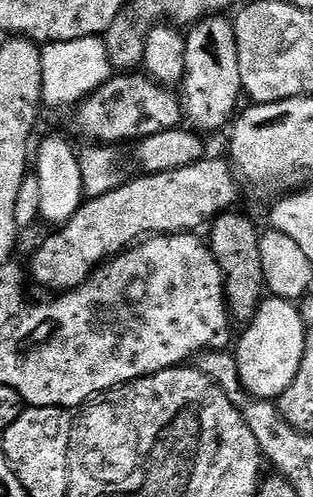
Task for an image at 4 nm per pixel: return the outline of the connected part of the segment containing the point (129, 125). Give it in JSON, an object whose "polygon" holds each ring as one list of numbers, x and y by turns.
{"polygon":[[117,72,109,77,102,86,89,97,85,97,77,103,73,114,73,130,81,138,90,138,93,144,118,144,117,142,136,143,147,136,155,136,155,132,167,132,176,130,183,122,183,102,180,97,173,95,170,87,163,86,159,82,141,72]]}

